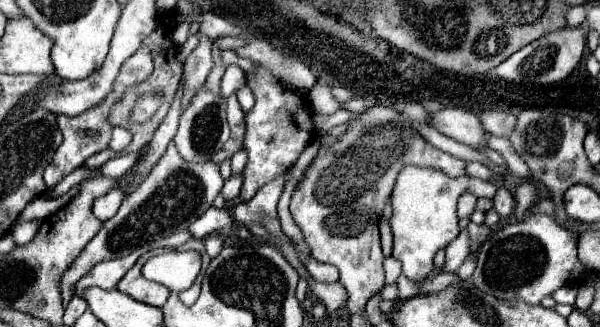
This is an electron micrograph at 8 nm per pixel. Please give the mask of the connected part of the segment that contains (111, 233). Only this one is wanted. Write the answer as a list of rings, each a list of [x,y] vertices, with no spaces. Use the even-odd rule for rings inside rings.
[[[170,143],[164,157],[154,165],[150,175],[130,193],[124,197],[120,211],[108,219],[102,227],[102,231],[84,247],[84,251],[76,257],[76,261],[70,265],[70,269],[64,271],[60,279],[60,293],[62,293],[62,305],[66,307],[72,299],[72,287],[78,283],[80,277],[84,277],[96,263],[124,257],[140,247],[150,245],[152,241],[158,241],[162,237],[168,237],[178,231],[186,231],[192,221],[208,209],[208,205],[214,203],[216,195],[220,193],[224,185],[224,179],[220,175],[220,167],[216,163],[210,165],[192,165],[176,153],[176,147]]]

